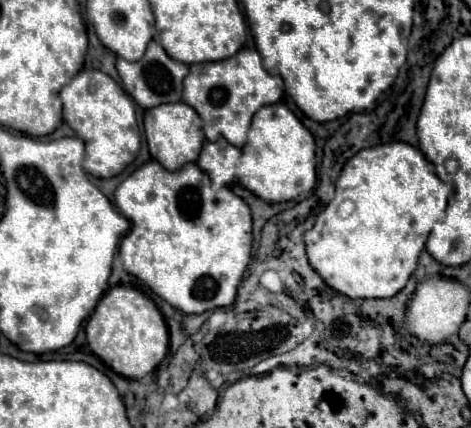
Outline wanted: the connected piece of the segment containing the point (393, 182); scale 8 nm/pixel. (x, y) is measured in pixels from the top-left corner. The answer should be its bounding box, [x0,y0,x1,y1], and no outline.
[303,141,453,299]

